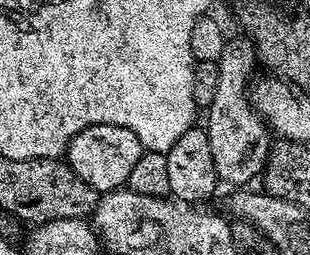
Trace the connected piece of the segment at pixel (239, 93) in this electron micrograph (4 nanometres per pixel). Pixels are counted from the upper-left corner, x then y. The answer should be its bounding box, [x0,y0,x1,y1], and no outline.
[203,39,271,186]

